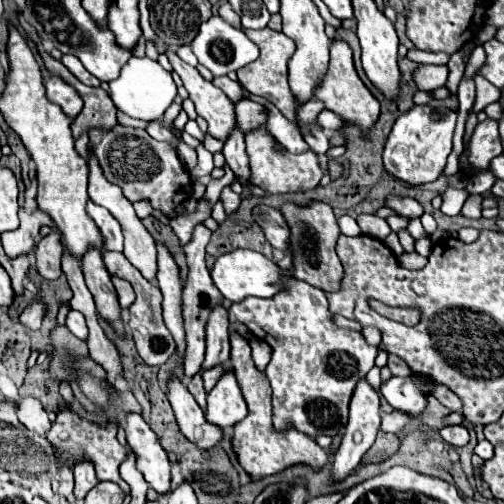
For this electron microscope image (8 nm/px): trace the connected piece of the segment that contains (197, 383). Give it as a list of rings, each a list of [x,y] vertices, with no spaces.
[[[201,375],[191,377],[191,379],[187,381],[187,389],[189,389],[189,391],[191,391],[191,395],[195,397],[197,405],[199,405],[199,407],[205,411],[207,406],[207,393],[205,393],[205,389],[203,389],[203,379],[201,379]]]

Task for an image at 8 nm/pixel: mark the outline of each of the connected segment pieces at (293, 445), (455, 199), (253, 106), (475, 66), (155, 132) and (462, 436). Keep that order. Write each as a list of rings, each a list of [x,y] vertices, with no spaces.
[[[231,331],[231,367],[239,381],[245,403],[249,407],[247,417],[241,419],[239,423],[235,423],[231,443],[233,443],[233,451],[237,455],[239,465],[251,475],[251,481],[259,481],[269,475],[277,475],[293,465],[309,465],[315,471],[321,471],[323,465],[327,463],[327,453],[315,441],[311,441],[307,435],[303,435],[295,429],[283,431],[283,433],[275,431],[275,427],[271,423],[271,417],[273,417],[271,387],[267,383],[267,377],[255,369],[253,359],[251,359],[251,347],[237,331]]]
[[[447,187],[443,193],[441,193],[441,213],[447,215],[447,217],[453,217],[453,215],[459,215],[461,213],[461,207],[465,203],[465,199],[469,197],[467,189],[455,189],[455,187]]]
[[[242,99],[234,107],[237,123],[244,134],[266,122],[265,108],[257,102]]]
[[[476,46],[470,56],[469,62],[465,67],[463,78],[473,78],[477,71],[483,66],[486,59],[486,53],[483,46]]]
[[[151,121],[151,123],[147,125],[147,133],[149,133],[153,139],[157,139],[157,141],[167,141],[167,143],[171,143],[173,147],[177,147],[177,137],[175,137],[169,129],[161,127],[157,121]]]
[[[447,425],[441,431],[441,437],[443,437],[443,441],[447,441],[453,447],[463,447],[469,443],[469,431],[463,425]]]

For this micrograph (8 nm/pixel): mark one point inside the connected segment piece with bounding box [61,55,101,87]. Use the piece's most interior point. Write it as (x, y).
(71, 62)

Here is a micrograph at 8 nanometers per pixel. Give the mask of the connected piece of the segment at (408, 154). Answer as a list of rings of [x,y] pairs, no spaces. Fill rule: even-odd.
[[[415,105],[411,111],[403,113],[395,121],[383,149],[385,171],[411,187],[437,181],[453,149],[455,121],[457,121],[457,113],[453,113],[451,109],[431,109],[427,105]]]

